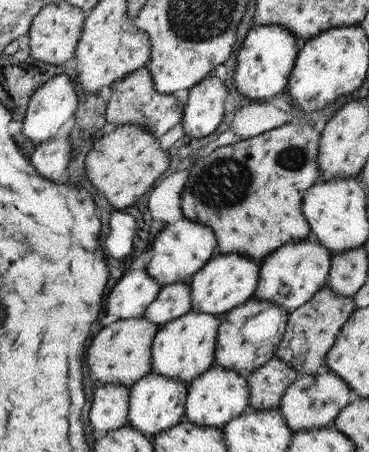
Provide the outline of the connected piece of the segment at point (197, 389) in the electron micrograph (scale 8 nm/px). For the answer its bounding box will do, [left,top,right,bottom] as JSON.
[183,365,248,429]

